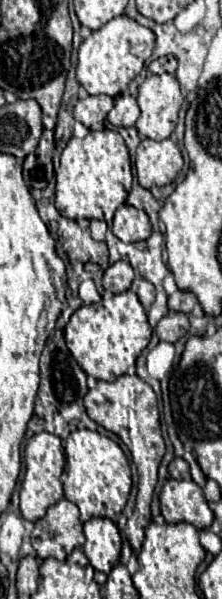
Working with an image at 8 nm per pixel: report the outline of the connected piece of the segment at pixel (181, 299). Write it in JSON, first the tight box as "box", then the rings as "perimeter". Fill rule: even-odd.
{"box":[168,290,198,314],"perimeter":[[[178,290],[178,292],[174,292],[172,296],[168,296],[168,308],[170,308],[170,312],[190,314],[192,308],[196,306],[196,302],[198,302],[198,300],[194,298],[192,292],[182,292],[182,290]]]}

